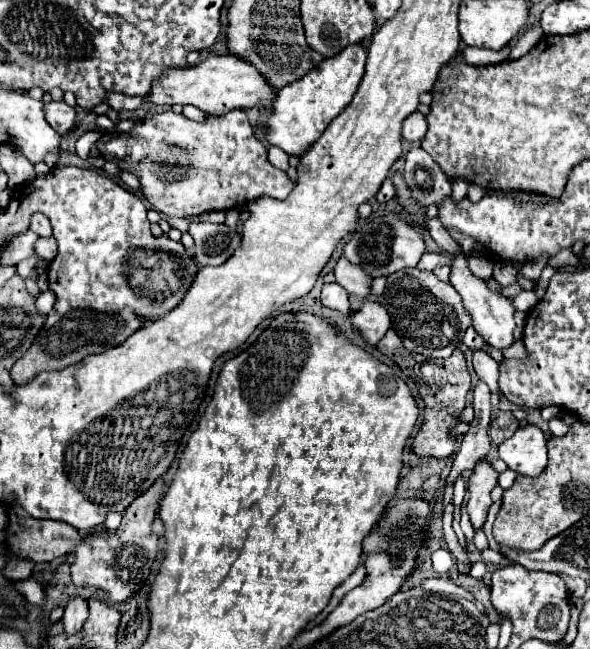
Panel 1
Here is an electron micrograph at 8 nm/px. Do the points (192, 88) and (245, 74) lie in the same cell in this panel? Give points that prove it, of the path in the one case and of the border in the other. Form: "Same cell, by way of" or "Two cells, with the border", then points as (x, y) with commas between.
Same cell, by way of (219, 75)

